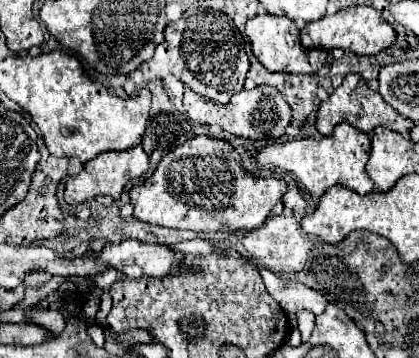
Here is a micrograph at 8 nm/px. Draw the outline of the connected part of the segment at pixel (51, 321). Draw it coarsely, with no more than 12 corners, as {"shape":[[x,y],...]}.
{"shape":[[44,310],[26,314],[37,325],[61,334],[66,320],[60,312]]}

